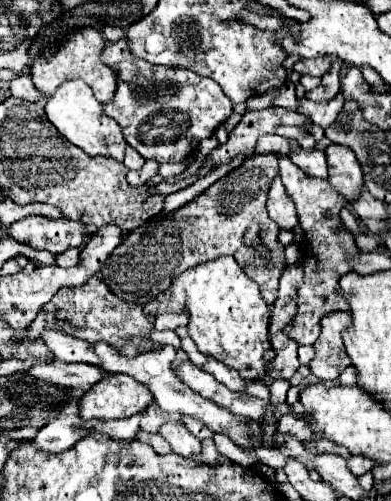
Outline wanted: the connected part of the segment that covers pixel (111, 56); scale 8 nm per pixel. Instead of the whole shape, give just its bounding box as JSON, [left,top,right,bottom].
[101,38,233,162]

